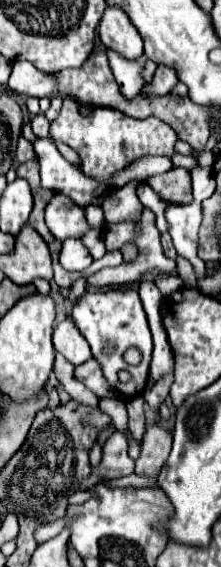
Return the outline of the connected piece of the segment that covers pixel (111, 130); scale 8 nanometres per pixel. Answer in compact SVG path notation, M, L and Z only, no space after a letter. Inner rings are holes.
M69 96L63 98L63 108L51 122L51 136L65 142L79 154L81 170L85 176L105 184L109 184L119 170L131 166L143 156L175 156L177 142L177 134L173 132L173 128L155 116L137 120L113 108L95 108L89 116L81 116L77 100Z

